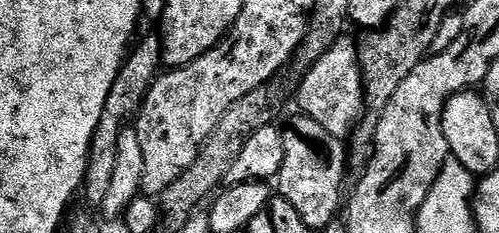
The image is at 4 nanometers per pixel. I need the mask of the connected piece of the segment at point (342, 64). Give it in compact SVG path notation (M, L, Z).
M343 36L300 81L298 86L298 106L305 117L316 120L332 136L346 140L353 135L364 114L362 93L362 73L358 68L358 48L349 37Z

